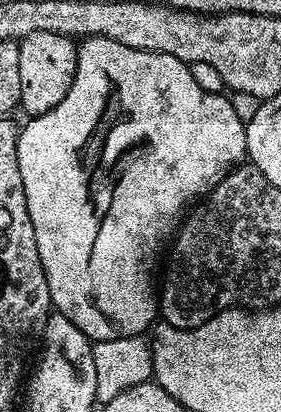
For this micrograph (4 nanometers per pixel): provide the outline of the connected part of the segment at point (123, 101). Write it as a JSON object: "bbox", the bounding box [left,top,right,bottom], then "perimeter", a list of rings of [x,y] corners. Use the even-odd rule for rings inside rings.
{"bbox":[16,37,247,343],"perimeter":[[[85,37],[76,45],[76,70],[72,76],[70,91],[64,93],[62,103],[31,118],[27,123],[29,125],[19,130],[16,139],[18,171],[22,171],[26,207],[30,211],[30,223],[34,223],[38,259],[42,259],[42,267],[46,271],[53,310],[70,319],[70,323],[74,323],[74,327],[78,327],[78,331],[82,331],[93,343],[147,334],[147,329],[149,328],[149,332],[153,328],[158,317],[158,293],[157,290],[152,290],[152,272],[156,269],[160,248],[169,244],[190,206],[199,202],[227,173],[232,172],[247,158],[246,122],[238,119],[231,100],[224,93],[202,91],[182,59],[169,53],[151,53],[126,47],[126,43],[114,43],[114,39]]]}

